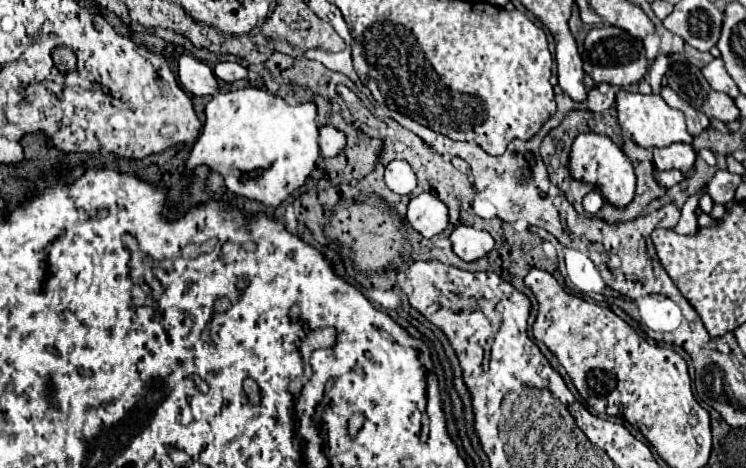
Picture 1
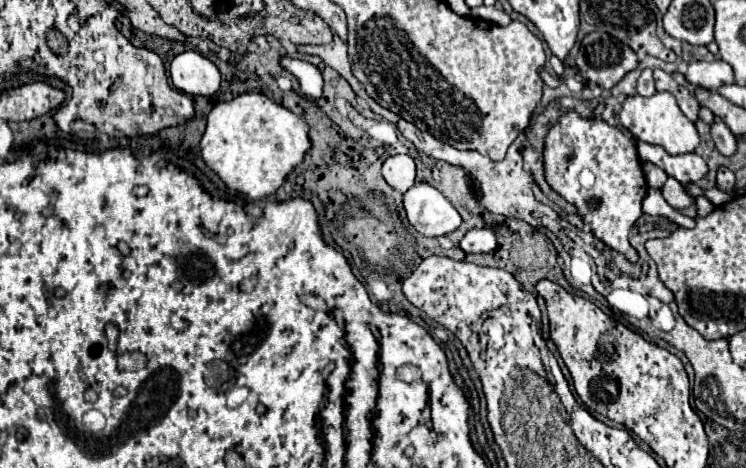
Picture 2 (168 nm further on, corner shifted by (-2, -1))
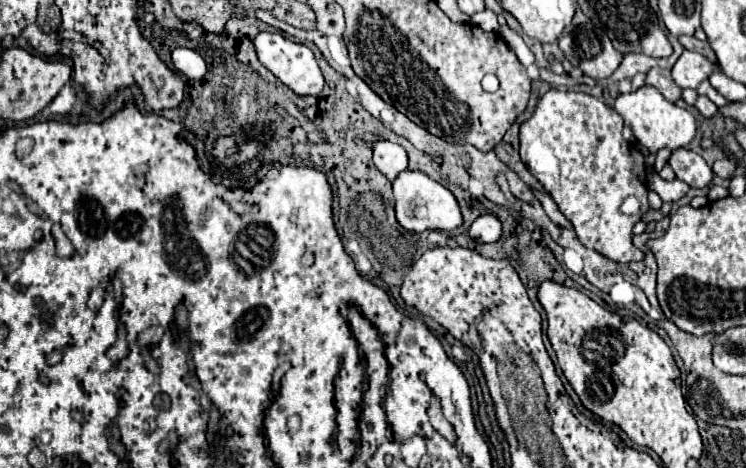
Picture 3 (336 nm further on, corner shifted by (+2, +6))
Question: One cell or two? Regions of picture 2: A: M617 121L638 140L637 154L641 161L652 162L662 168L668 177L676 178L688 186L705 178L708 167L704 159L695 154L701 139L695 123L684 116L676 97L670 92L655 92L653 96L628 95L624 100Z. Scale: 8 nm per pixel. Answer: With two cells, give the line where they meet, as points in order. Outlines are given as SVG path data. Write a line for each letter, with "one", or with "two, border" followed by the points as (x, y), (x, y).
A: two, border (638, 143), (646, 141), (659, 145), (673, 154), (694, 152)

